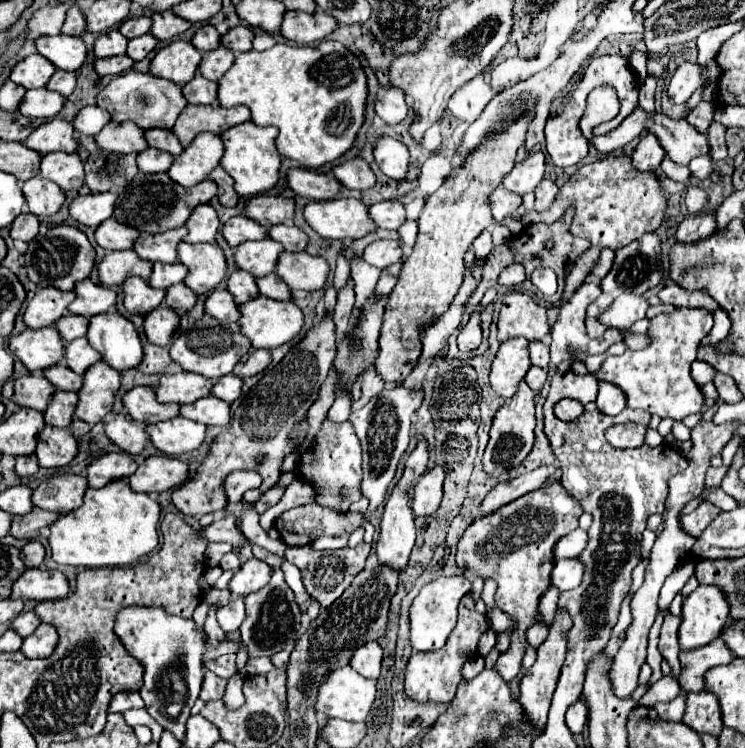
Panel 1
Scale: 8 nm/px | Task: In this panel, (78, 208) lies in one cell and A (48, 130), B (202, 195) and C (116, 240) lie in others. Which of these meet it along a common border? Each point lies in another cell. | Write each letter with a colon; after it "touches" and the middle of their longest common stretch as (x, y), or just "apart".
A: apart
B: touches (115, 204)
C: touches (103, 221)

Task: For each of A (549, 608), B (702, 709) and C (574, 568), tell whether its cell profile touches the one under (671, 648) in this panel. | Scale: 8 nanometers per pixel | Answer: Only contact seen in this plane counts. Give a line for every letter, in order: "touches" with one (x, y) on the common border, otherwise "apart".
A: apart
B: apart
C: apart

